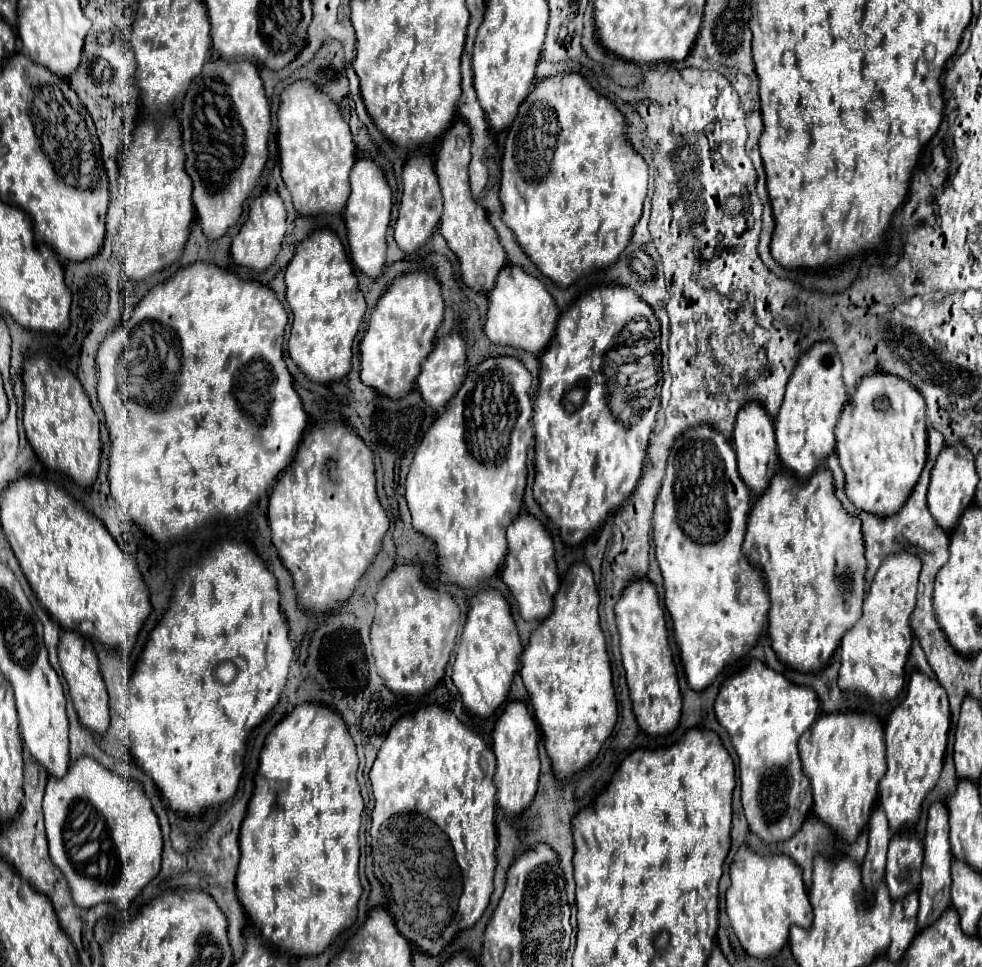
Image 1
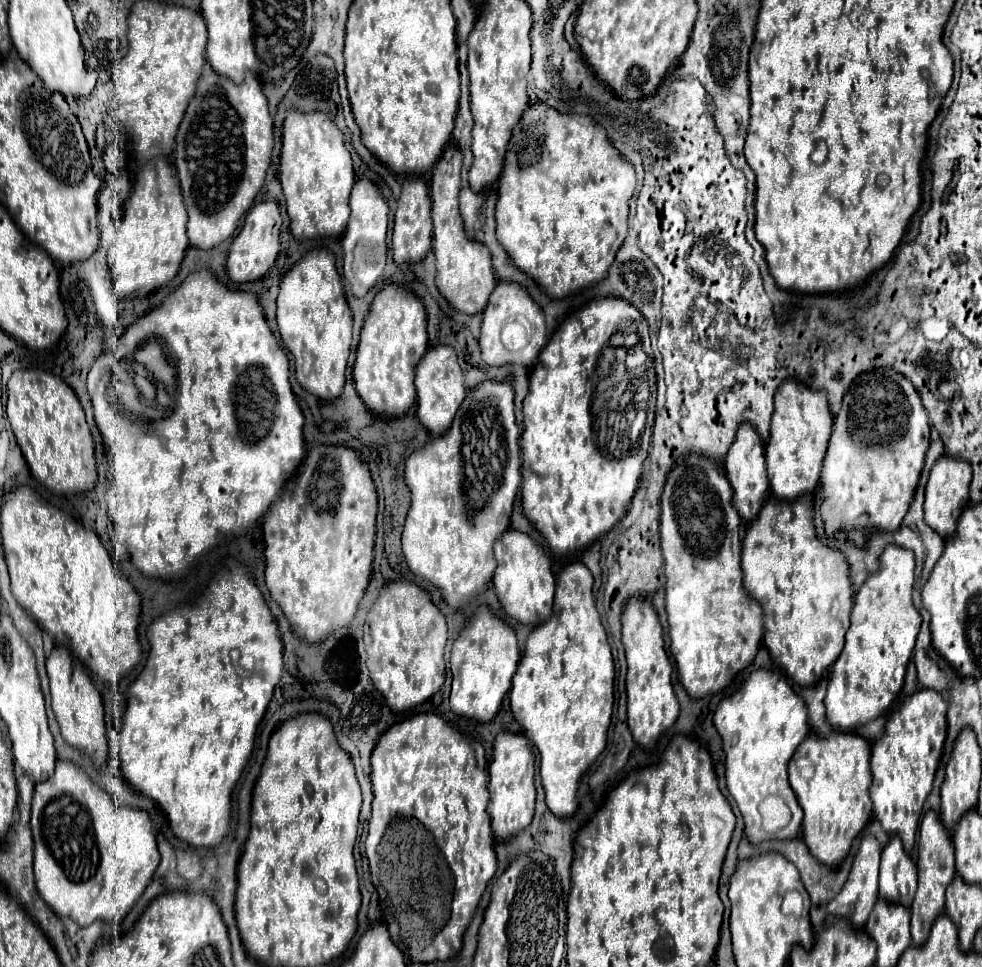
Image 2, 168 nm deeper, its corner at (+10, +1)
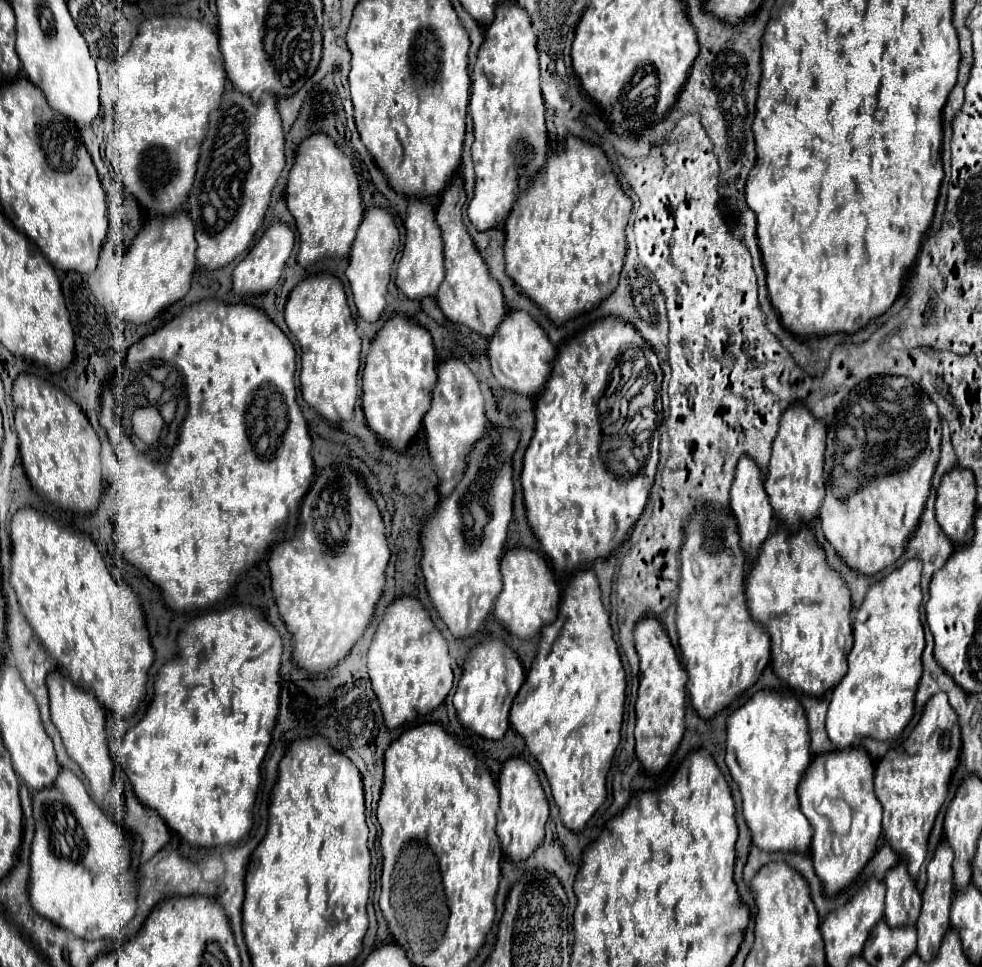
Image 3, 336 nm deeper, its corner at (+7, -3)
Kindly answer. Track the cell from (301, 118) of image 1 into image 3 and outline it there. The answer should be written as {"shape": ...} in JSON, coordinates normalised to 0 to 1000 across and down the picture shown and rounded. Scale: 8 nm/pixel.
{"shape":[[[323,137],[307,145],[292,184],[290,205],[304,238],[302,271],[307,275],[315,275],[329,265],[351,267],[355,263],[362,238],[370,225],[370,211],[364,178],[337,141]]]}

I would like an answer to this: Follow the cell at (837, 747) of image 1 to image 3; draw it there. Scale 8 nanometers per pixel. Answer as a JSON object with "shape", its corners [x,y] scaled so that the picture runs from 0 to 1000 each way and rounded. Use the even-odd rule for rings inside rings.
{"shape":[[[867,771],[858,778],[838,778],[832,780],[826,786],[826,792],[820,796],[818,807],[812,815],[816,838],[822,844],[826,856],[828,856],[828,869],[826,869],[826,887],[830,896],[830,904],[838,912],[838,922],[842,927],[852,925],[856,918],[865,916],[875,902],[881,898],[883,889],[889,885],[893,869],[897,865],[897,831],[889,819],[889,786],[877,771]],[[844,827],[858,827],[867,834],[867,858],[865,862],[856,865],[856,871],[848,873],[848,860],[846,850],[840,844],[842,842],[842,829]]]}

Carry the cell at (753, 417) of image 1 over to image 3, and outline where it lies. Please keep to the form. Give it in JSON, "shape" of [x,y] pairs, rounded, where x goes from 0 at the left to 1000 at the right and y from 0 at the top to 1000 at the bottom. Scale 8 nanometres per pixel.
{"shape":[[[755,472],[753,480],[751,480],[748,496],[744,501],[744,527],[746,527],[746,532],[751,536],[751,542],[753,542],[755,567],[763,573],[763,579],[767,581],[767,577],[771,575],[777,558],[785,550],[787,525],[785,525],[785,521],[781,517],[781,511],[779,511],[779,492],[773,486],[773,482],[767,478],[767,474],[763,474],[763,472]]]}

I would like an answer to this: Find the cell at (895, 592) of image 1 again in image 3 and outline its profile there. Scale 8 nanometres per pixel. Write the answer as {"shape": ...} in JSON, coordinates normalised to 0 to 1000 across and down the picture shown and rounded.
{"shape":[[[928,577],[918,587],[909,589],[903,598],[889,604],[869,639],[871,666],[863,680],[863,697],[848,711],[846,728],[842,734],[842,759],[850,774],[865,774],[873,763],[911,765],[930,740],[930,720],[938,701],[938,676],[942,670],[942,656],[938,645],[938,579]]]}

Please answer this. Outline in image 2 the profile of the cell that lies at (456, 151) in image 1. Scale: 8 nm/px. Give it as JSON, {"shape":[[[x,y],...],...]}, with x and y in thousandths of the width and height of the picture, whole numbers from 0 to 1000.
{"shape":[[[458,149],[442,172],[440,180],[440,230],[442,230],[442,263],[444,263],[444,294],[448,304],[470,325],[485,325],[491,323],[497,314],[497,306],[501,298],[505,298],[505,285],[501,281],[501,267],[493,252],[477,248],[473,242],[468,215],[466,215],[466,201],[468,201],[468,172],[470,159],[468,155]]]}

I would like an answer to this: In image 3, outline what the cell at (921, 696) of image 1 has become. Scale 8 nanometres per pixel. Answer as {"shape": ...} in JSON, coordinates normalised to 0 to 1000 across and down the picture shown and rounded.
{"shape":[[[956,716],[942,728],[936,749],[920,767],[915,778],[907,778],[893,788],[891,823],[899,834],[899,862],[907,877],[922,885],[924,900],[934,908],[944,883],[944,867],[952,844],[964,823],[966,805],[975,792],[979,778],[979,757],[973,734],[966,730],[964,718]]]}

